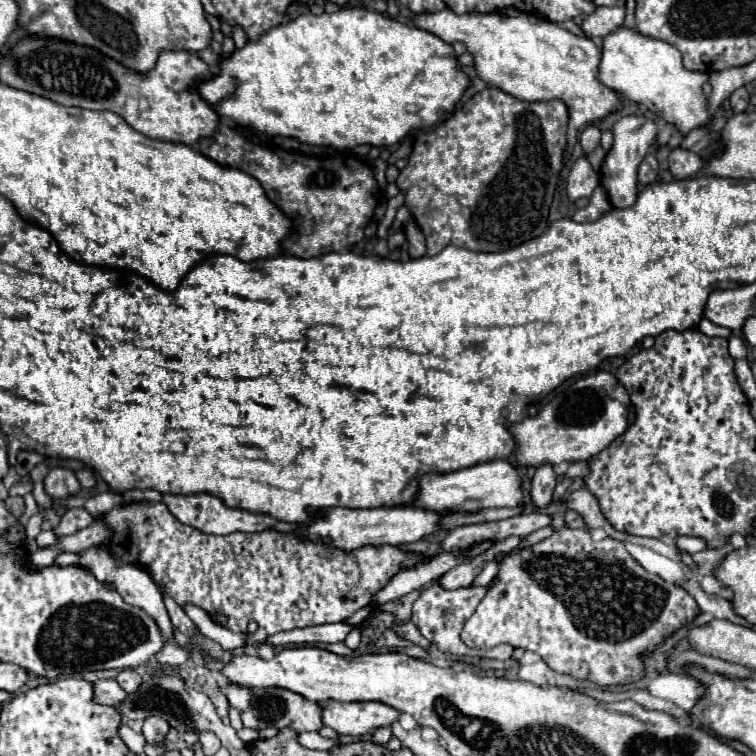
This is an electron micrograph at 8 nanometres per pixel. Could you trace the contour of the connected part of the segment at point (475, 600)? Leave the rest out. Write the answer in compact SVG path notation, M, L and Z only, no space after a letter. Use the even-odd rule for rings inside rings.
M432 583L428 589L424 589L418 597L418 601L414 603L412 609L412 623L420 629L420 633L434 645L438 645L440 651L452 653L452 655L462 655L462 657L488 657L488 659L502 659L508 661L512 657L514 647L508 643L496 645L492 649L470 649L460 641L460 631L464 627L464 623L472 617L472 613L476 611L478 603L484 599L484 595L488 593L488 587L478 587L478 585L470 585L470 587L462 587L462 589L454 589L448 591L444 589L440 583Z

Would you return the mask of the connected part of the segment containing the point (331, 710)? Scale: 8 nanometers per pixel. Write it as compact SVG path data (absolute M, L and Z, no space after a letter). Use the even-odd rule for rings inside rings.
M334 699L320 701L322 723L340 735L366 735L378 727L390 727L398 719L398 711L380 701L340 703Z

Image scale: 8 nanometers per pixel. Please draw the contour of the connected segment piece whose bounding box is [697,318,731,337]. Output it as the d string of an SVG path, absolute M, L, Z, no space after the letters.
M702 318L700 323L697 326L697 329L709 336L709 337L729 337L731 331L724 327L714 325L712 322L708 321L706 318Z

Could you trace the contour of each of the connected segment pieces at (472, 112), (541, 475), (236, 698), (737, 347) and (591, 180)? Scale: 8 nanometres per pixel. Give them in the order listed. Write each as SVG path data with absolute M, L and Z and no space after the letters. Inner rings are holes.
M486 87L452 113L442 125L418 133L406 167L396 185L406 193L406 205L426 237L426 255L440 253L446 245L470 251L506 251L528 239L540 237L548 225L548 209L562 169L562 149L566 145L568 107L554 101L528 103Z
M540 465L536 469L536 475L532 477L532 487L530 487L532 505L538 509L544 509L552 499L554 485L556 485L554 467L552 465Z
M222 681L222 691L228 697L228 703L236 707L238 711L246 711L250 707L250 689L242 689L238 685L230 685L228 681Z
M738 337L728 338L728 351L734 359L744 359L744 357L746 357L744 341L742 341L742 339L738 339Z
M586 155L578 157L570 169L570 175L568 175L566 191L568 191L570 201L576 201L580 197L590 197L596 187L598 187L598 175L594 173Z

